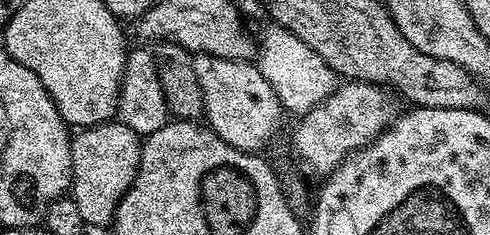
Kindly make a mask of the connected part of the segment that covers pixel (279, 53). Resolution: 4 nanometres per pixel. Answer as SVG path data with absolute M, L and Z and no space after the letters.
M276 23L269 25L262 33L261 41L259 37L259 52L255 57L257 70L263 75L263 79L267 79L267 83L271 83L271 91L275 91L286 114L310 113L316 105L328 99L330 93L337 88L338 74L334 73L333 68L327 63L323 63L323 59L315 55L311 47L307 47L302 37L296 37L294 33Z

